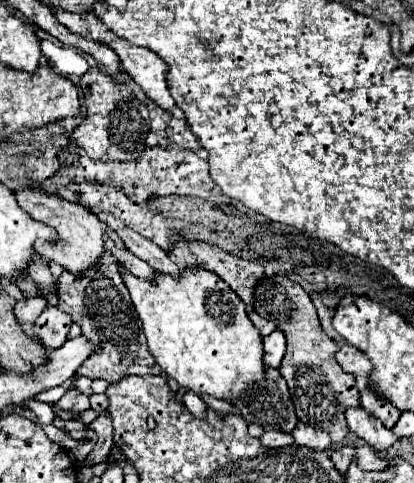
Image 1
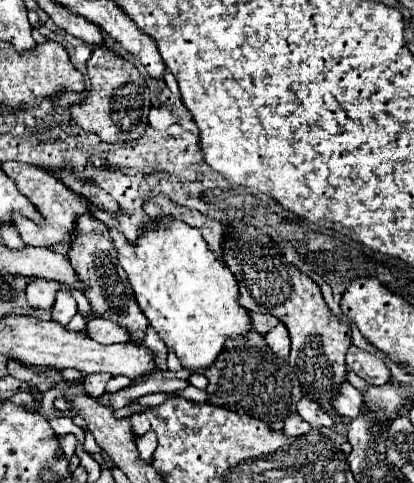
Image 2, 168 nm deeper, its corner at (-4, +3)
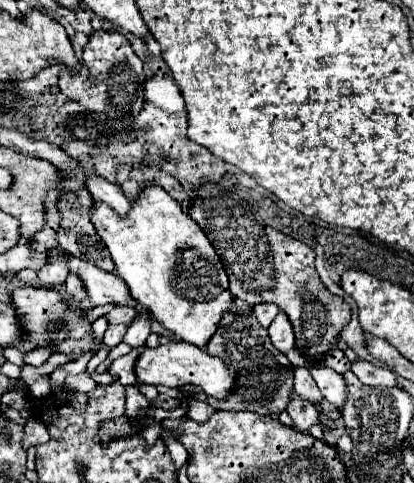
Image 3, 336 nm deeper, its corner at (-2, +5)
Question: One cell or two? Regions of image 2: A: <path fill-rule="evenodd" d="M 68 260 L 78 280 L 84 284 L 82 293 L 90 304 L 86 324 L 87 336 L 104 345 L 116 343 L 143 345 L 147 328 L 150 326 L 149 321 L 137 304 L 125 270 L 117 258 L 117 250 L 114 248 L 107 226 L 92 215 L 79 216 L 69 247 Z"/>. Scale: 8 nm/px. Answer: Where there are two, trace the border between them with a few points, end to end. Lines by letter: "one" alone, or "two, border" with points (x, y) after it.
A: two, border (89, 318), (100, 317), (119, 324), (128, 334), (128, 342)

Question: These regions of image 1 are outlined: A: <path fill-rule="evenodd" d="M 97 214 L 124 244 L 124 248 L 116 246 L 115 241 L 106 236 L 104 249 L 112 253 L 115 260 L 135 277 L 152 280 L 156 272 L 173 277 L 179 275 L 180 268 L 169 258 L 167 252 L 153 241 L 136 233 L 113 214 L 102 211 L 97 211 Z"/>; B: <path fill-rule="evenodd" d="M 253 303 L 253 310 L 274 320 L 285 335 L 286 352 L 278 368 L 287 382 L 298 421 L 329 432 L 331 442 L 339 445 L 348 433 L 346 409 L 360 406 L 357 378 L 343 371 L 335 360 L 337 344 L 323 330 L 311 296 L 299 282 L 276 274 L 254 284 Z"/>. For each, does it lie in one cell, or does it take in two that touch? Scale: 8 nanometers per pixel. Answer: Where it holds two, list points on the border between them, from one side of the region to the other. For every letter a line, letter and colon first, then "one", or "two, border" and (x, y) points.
A: two, border (124, 248), (128, 248), (139, 256), (155, 272)
B: one

